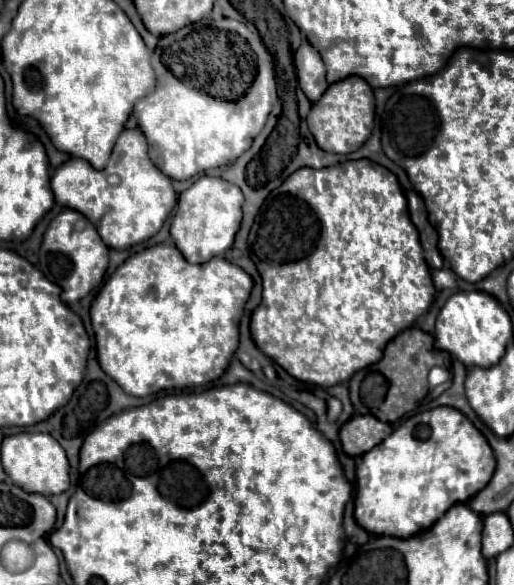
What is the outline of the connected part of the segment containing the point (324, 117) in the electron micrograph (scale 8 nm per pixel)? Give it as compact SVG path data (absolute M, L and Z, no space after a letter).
M348 76L322 94L318 102L312 104L308 116L308 128L316 138L316 144L332 154L356 152L372 134L374 128L374 92L360 76Z

